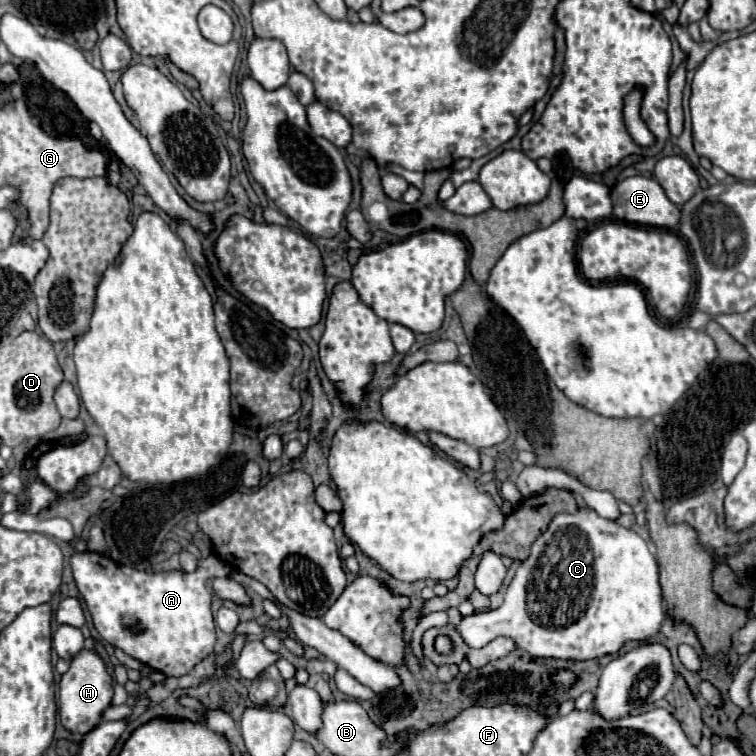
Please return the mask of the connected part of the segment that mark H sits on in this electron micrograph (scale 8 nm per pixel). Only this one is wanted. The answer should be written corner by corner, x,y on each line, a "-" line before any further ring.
81,649
73,661
69,671
61,677
59,683
59,717
65,729
77,735
89,733
99,721
105,707
111,703
113,697
113,679
101,659
101,655
93,649

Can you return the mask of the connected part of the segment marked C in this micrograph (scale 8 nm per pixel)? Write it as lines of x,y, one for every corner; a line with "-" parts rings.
579,507
577,513
555,515
549,529
531,545
531,553
519,563
501,607
463,617
455,631
473,649
505,635
535,657
585,661
617,653
625,641
645,641
655,635
665,617
661,595
659,567
647,543
635,531
599,517
589,507

